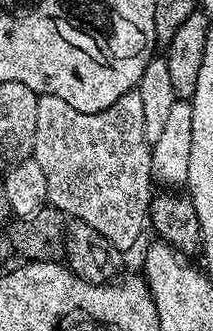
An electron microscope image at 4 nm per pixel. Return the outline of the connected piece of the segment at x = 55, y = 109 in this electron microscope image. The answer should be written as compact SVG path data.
M139 89L126 92L126 96L118 96L118 100L110 104L110 108L93 114L70 108L70 104L66 104L66 100L58 100L58 96L39 95L32 158L36 159L46 176L47 201L69 219L77 218L90 224L94 232L106 236L106 240L121 252L127 252L143 236L144 226L146 230L150 222L154 183L152 148L146 136Z

